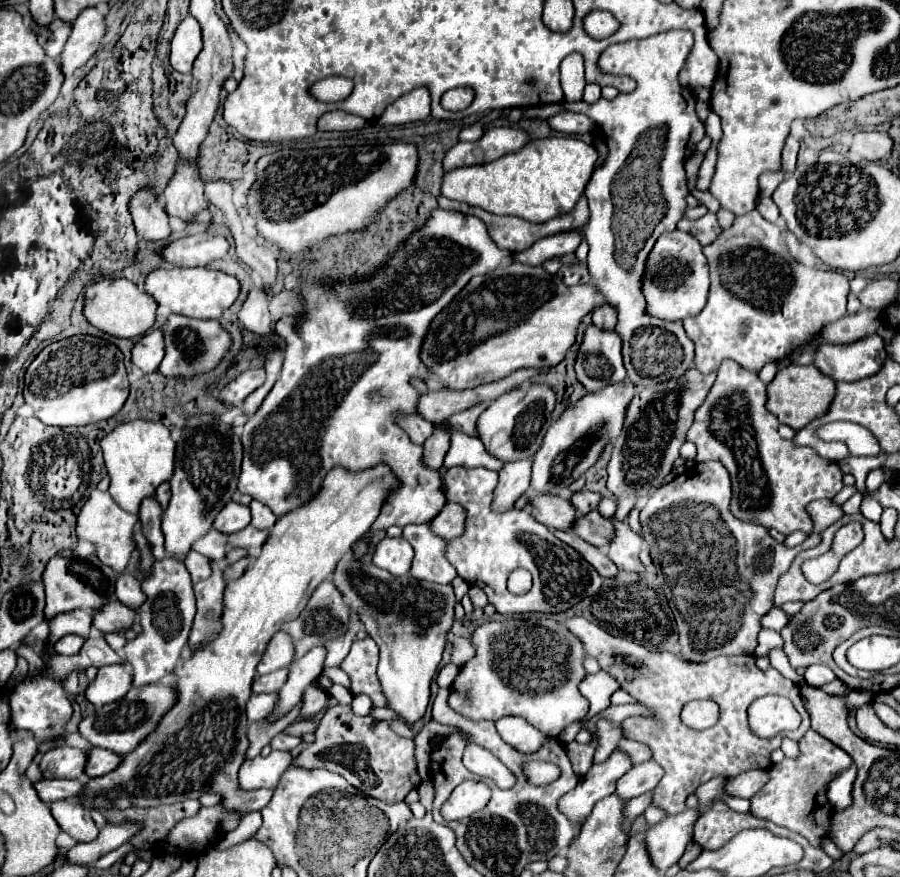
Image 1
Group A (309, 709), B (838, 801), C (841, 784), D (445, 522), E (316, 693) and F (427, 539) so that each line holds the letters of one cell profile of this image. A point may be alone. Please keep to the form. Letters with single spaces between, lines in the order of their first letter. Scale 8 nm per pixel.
A E
B C
D
F

